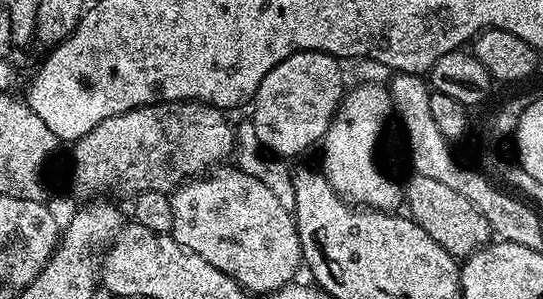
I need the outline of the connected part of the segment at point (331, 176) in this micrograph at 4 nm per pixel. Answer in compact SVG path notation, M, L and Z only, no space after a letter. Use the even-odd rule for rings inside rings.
M385 85L382 86L358 86L355 90L347 89L342 102L338 106L338 112L330 122L326 134L320 143L322 149L321 173L325 174L333 190L347 202L357 204L362 208L372 211L394 212L400 206L400 186L393 182L388 175L382 171L378 163L378 141L382 138L382 129L386 121L392 118L392 107L390 104L390 92Z

